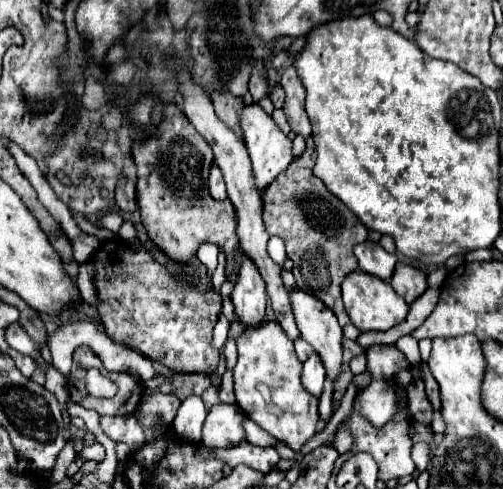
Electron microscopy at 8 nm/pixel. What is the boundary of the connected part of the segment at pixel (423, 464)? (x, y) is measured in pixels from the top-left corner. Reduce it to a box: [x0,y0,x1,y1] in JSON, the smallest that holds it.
[411,442,431,472]

